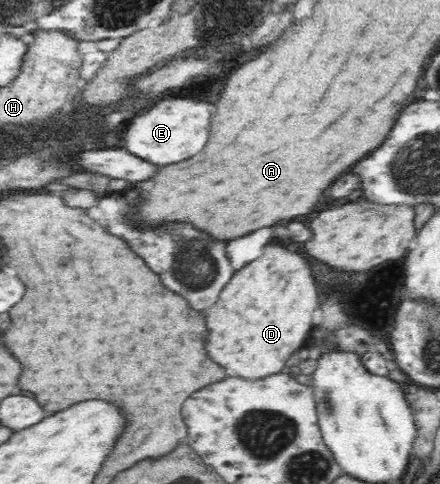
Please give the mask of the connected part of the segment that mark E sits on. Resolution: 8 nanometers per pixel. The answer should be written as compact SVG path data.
M166 99L144 111L142 115L135 114L132 123L125 127L124 143L122 147L141 159L149 160L158 167L172 165L176 161L188 159L190 155L198 153L206 139L208 127L212 119L212 105L206 101L194 99Z

